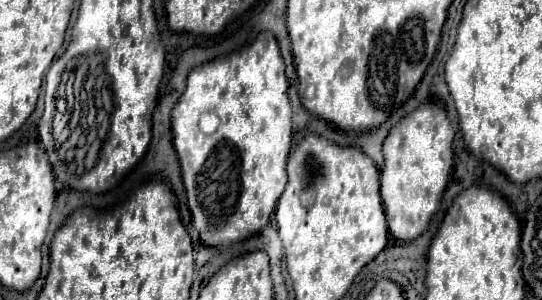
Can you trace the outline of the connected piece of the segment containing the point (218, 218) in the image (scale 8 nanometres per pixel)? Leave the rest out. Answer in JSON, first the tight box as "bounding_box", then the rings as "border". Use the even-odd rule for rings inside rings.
{"bounding_box":[172,32,292,248],"border":[[[260,32],[250,44],[226,58],[216,58],[214,62],[206,62],[190,70],[186,90],[172,110],[172,132],[188,192],[188,206],[204,244],[222,248],[260,232],[270,222],[276,200],[286,186],[286,158],[292,148],[290,114],[284,60],[280,56],[278,42],[270,32]],[[210,112],[218,116],[218,128],[212,134],[206,134],[200,128],[200,120]]]}

